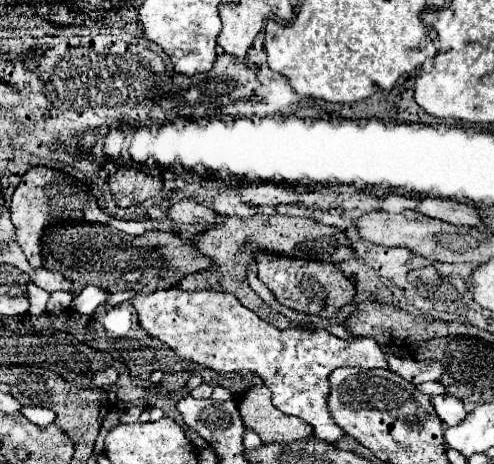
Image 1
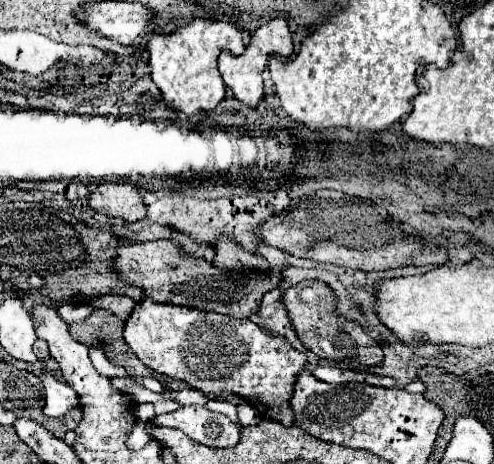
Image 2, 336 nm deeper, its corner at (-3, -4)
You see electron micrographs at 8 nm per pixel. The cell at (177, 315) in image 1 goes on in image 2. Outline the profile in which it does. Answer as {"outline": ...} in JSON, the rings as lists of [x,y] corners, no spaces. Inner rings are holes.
{"outline":[[[143,299],[125,323],[123,339],[147,367],[183,379],[189,387],[205,395],[229,391],[255,405],[261,417],[283,425],[293,425],[295,421],[289,399],[293,383],[305,367],[305,353],[295,351],[283,337],[261,331],[249,319]]]}

